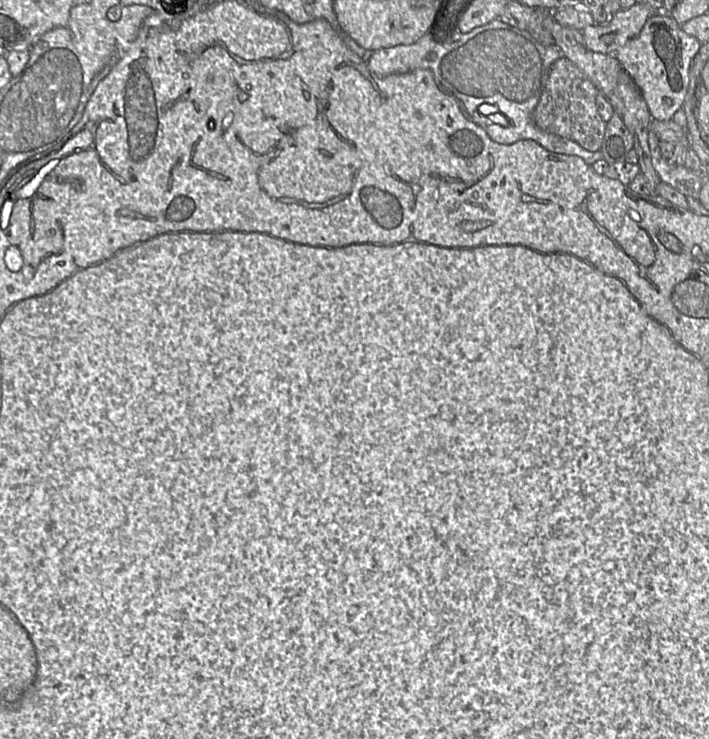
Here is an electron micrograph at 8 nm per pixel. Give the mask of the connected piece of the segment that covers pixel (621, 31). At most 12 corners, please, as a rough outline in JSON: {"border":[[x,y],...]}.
{"border":[[621,8],[608,23],[581,30],[591,51],[613,55],[654,10]]}

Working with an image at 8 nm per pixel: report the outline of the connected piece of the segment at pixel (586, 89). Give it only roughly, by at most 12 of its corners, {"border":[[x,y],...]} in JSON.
{"border":[[566,57],[548,71],[536,126],[600,151],[599,90]]}

